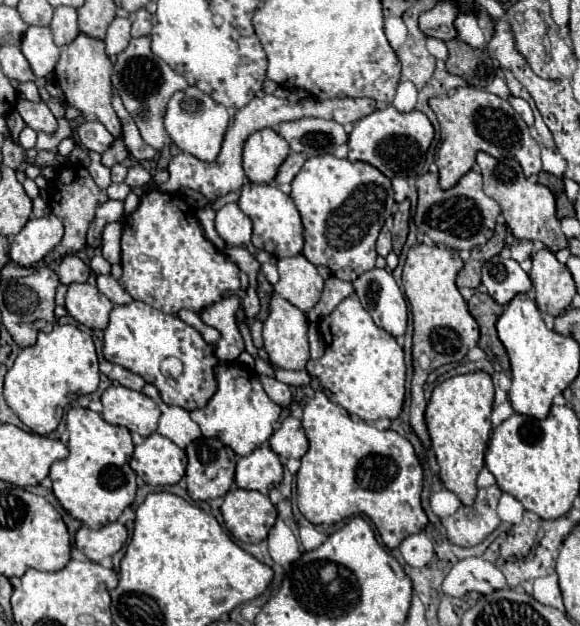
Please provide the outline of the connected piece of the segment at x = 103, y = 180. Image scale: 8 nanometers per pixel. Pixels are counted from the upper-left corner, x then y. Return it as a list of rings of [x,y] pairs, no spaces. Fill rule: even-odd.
[[[92,152],[90,158],[92,158],[92,162],[90,162],[90,166],[88,166],[88,172],[92,174],[94,182],[96,182],[100,188],[108,188],[108,186],[110,186],[110,170],[100,164],[100,156],[98,156],[98,154]]]

